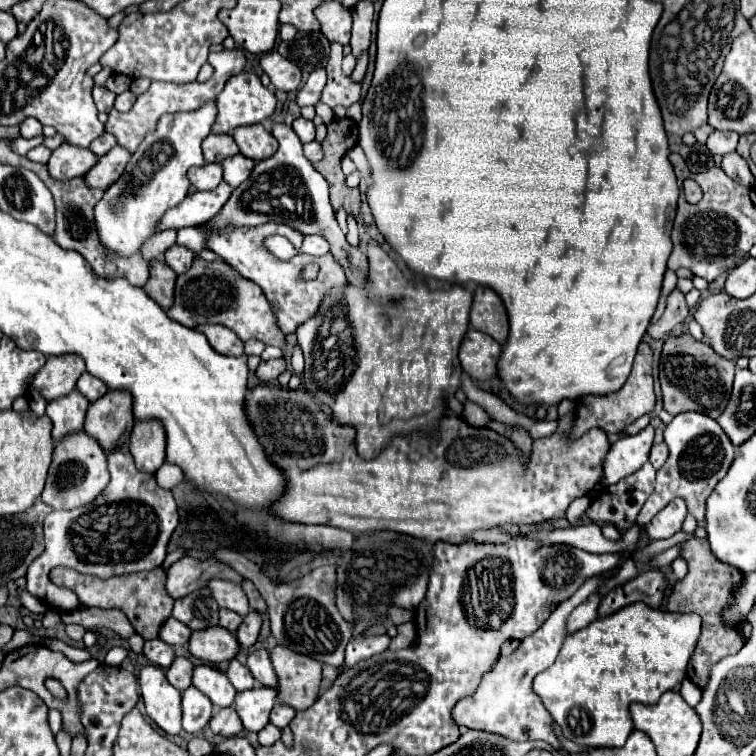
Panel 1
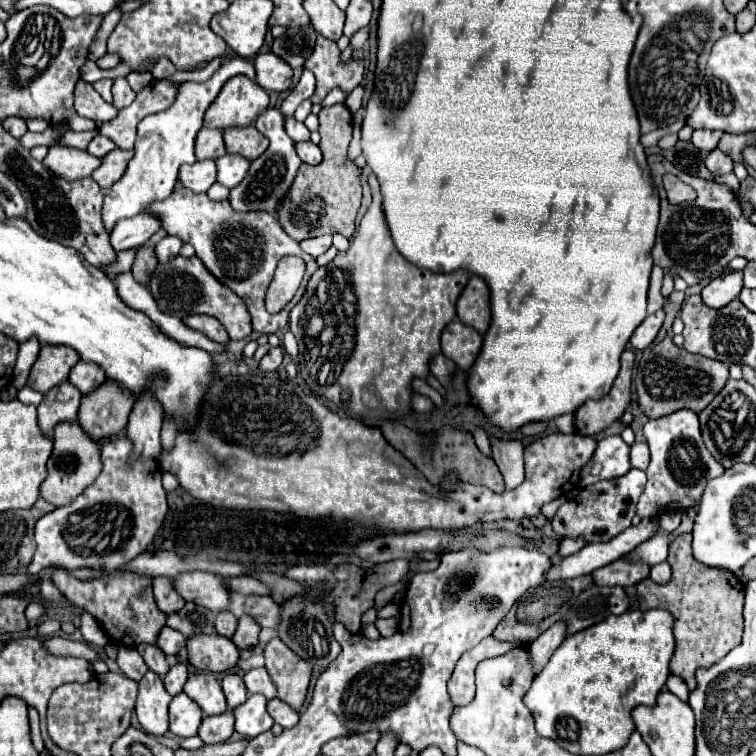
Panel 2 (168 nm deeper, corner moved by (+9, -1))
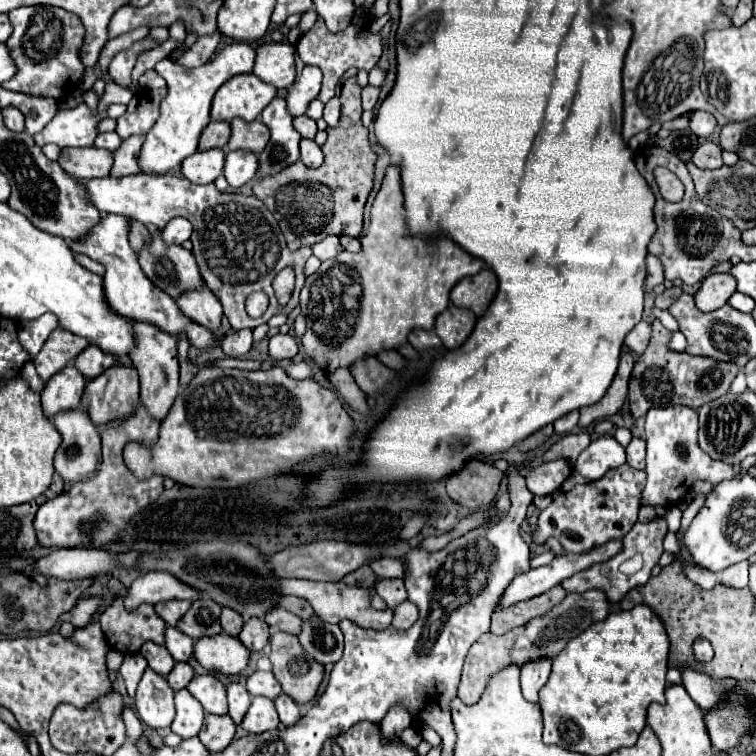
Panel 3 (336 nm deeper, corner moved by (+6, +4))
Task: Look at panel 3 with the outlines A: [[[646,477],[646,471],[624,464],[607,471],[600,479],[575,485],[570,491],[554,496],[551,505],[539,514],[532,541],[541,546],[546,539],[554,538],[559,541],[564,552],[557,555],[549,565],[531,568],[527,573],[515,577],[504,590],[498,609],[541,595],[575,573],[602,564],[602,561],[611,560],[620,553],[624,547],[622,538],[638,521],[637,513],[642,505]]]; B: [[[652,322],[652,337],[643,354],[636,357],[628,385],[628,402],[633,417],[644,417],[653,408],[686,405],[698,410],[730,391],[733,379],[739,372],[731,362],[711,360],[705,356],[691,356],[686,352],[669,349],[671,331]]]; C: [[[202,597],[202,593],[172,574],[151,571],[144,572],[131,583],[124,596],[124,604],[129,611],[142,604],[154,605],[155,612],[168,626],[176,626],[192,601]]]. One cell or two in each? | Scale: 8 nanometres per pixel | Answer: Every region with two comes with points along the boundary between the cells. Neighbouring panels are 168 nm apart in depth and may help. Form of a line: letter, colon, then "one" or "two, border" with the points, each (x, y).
A: two, border (621, 539), (609, 539), (582, 552), (564, 552)
B: one
C: two, border (191, 602), (188, 599), (169, 599), (161, 600), (154, 606)

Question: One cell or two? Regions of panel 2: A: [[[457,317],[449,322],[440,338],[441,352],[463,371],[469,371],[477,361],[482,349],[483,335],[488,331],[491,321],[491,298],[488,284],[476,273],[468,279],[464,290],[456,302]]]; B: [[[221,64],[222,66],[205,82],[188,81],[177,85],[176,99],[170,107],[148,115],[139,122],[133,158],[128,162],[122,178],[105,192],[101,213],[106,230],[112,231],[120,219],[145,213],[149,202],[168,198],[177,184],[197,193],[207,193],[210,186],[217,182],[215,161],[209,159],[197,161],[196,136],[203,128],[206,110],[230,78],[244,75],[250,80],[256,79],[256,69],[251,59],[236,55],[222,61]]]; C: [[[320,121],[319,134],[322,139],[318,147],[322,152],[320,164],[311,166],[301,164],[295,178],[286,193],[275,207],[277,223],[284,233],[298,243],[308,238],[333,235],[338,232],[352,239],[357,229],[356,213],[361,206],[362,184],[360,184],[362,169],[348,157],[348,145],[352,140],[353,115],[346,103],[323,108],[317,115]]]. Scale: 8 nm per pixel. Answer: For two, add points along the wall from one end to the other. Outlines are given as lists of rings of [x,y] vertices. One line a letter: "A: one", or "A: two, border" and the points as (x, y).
A: two, border (456, 318), (459, 318), (467, 325), (471, 325), (482, 335)
B: two, border (196, 161), (184, 163), (178, 169), (178, 183)
C: one

